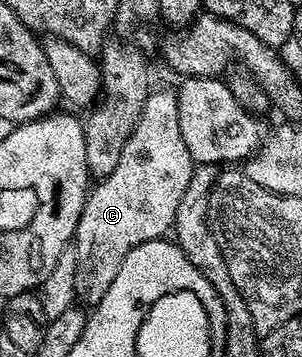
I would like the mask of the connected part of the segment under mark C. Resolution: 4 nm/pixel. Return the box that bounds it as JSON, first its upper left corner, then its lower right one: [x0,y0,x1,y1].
[74,88,194,307]

